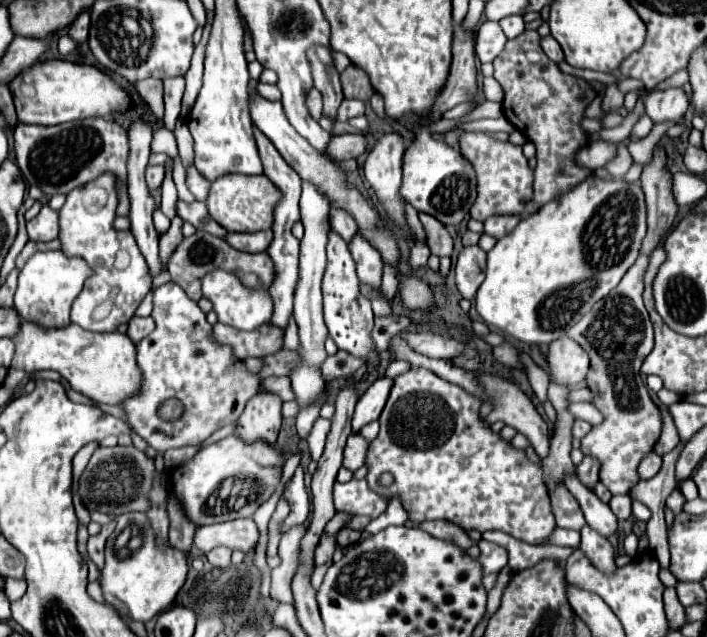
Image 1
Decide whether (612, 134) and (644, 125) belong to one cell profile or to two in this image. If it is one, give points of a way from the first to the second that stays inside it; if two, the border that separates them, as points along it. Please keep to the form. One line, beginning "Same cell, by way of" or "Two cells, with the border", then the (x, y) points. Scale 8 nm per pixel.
Two cells, with the border (633, 138), (633, 128), (640, 119), (640, 117), (645, 114)

